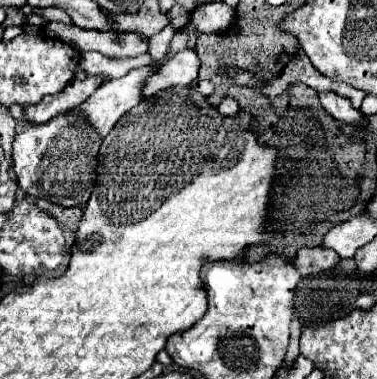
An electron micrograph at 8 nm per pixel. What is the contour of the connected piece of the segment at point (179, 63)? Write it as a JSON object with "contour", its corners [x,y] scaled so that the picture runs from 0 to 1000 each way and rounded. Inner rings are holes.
{"contour":[[[480,132],[448,158],[438,158],[385,216],[379,216],[379,253],[406,253],[422,237],[454,227],[496,227],[523,211],[528,190],[528,153],[512,132]]]}

